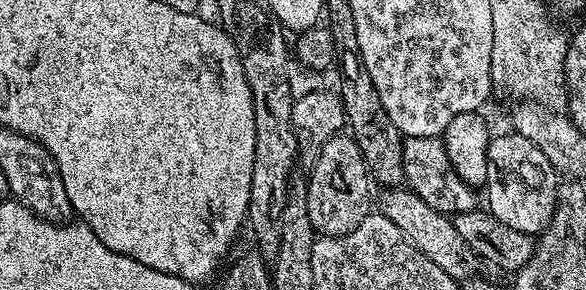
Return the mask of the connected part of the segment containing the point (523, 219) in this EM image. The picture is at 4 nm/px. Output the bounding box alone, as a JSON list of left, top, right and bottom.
[486,132,558,236]

